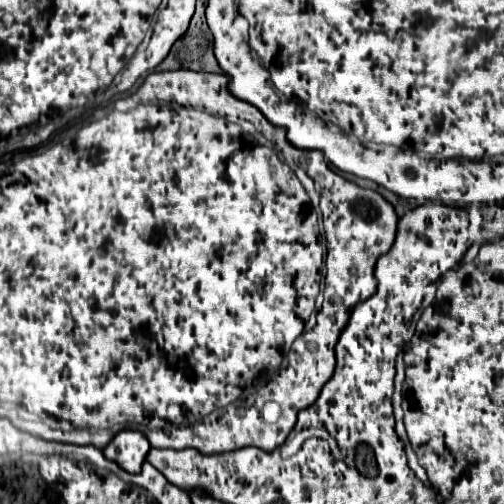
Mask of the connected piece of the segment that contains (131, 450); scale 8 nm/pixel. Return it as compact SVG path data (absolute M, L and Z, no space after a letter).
M123 430L103 448L103 454L109 460L117 462L123 470L131 474L139 474L149 450L151 450L151 444L143 432Z

